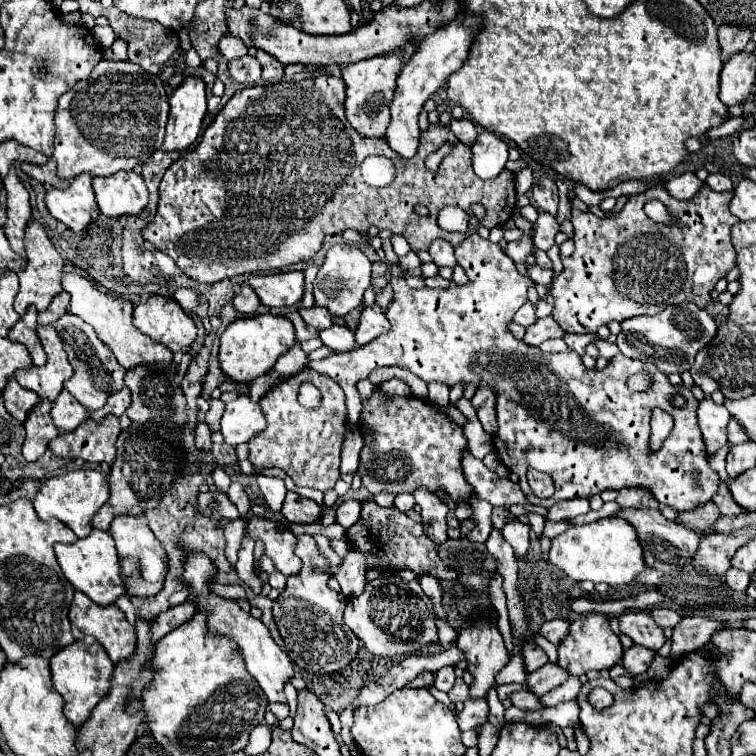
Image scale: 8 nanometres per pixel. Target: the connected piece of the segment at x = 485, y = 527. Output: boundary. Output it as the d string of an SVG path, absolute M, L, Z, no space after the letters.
M473 498L471 508L473 508L473 520L477 522L477 528L473 532L469 532L465 538L471 542L485 542L489 532L493 530L493 526L491 526L491 504L487 504L485 500Z

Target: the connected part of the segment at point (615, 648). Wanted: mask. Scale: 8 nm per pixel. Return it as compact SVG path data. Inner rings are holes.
M583 614L571 622L569 634L559 644L559 666L571 676L583 676L589 670L611 670L623 656L623 646L603 614Z

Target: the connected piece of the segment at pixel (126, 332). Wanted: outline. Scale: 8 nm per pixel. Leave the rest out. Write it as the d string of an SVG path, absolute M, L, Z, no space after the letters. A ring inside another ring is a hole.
M67 272L61 280L63 288L71 294L71 304L69 304L69 312L79 316L81 320L85 320L87 324L91 324L97 332L97 336L111 348L111 352L115 354L117 362L123 368L133 368L137 364L153 364L153 362L171 362L173 354L167 350L167 346L151 340L149 336L143 336L131 322L131 314L133 314L133 304L129 300L123 298L113 298L105 292L101 292L91 280L87 280L85 276Z

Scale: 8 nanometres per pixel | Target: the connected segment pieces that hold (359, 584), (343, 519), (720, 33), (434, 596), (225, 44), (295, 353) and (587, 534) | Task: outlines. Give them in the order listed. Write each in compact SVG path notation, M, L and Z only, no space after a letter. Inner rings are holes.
M349 550L339 572L335 574L339 586L341 586L341 594L345 598L353 598L353 596L359 596L363 592L363 586L365 586L365 562L367 560L373 560L373 556L367 556L363 552L355 552L355 550Z
M361 500L341 502L337 508L337 524L341 524L343 528L349 528L351 524L355 524L355 520L359 520L359 508L361 508Z
M719 26L717 28L717 40L721 48L721 58L727 62L735 52L743 50L749 42L753 30L749 28L735 28L735 26Z
M423 574L421 578L419 578L419 584L421 584L421 590L423 590L423 594L427 596L427 598L431 598L431 600L435 600L435 604L441 604L443 602L443 586L441 586L441 582L433 576L433 574Z
M225 32L219 40L219 52L227 58L227 60L235 60L235 58L243 58L247 54L247 46L241 39L235 37L229 32Z
M295 342L293 348L277 360L277 364L273 366L271 372L267 372L265 376L257 378L255 382L249 382L249 386L251 386L251 394L249 396L251 396L251 400L259 400L269 388L277 386L281 380L285 380L285 378L301 372L303 368L307 368L307 362L309 360L307 360L307 354L301 350L301 344Z
M605 518L583 526L573 526L571 530L555 536L551 540L549 560L563 570L569 578L583 582L605 582L607 586L625 586L631 584L643 570L643 548L637 540L637 532L623 518Z

